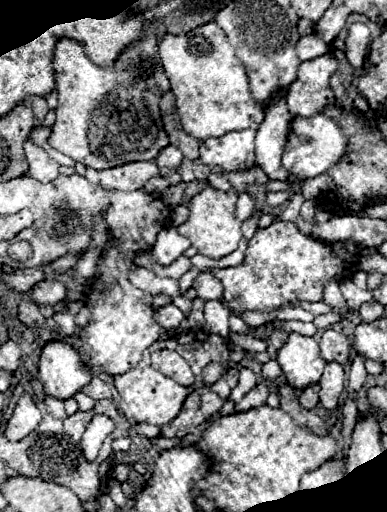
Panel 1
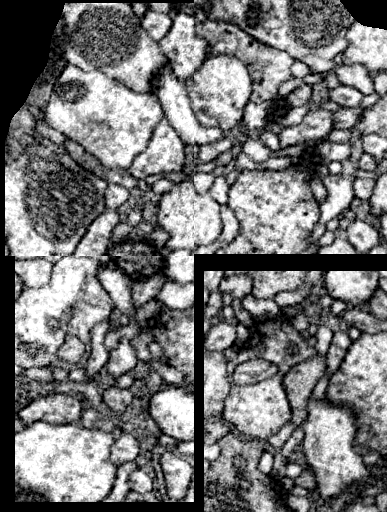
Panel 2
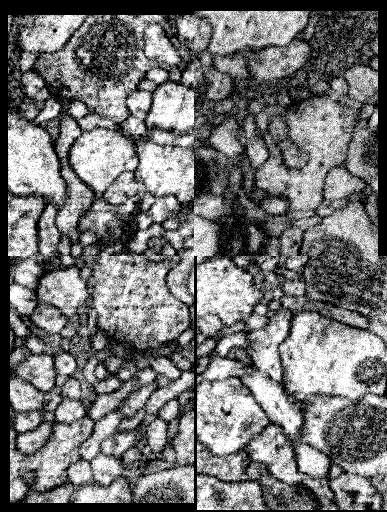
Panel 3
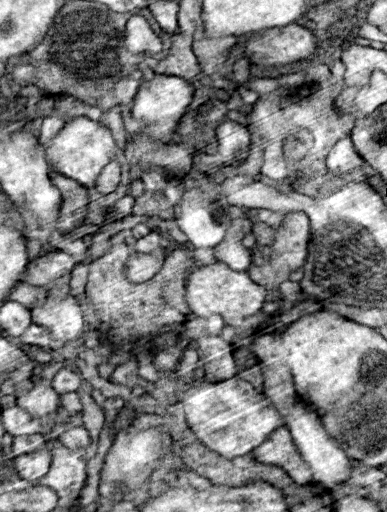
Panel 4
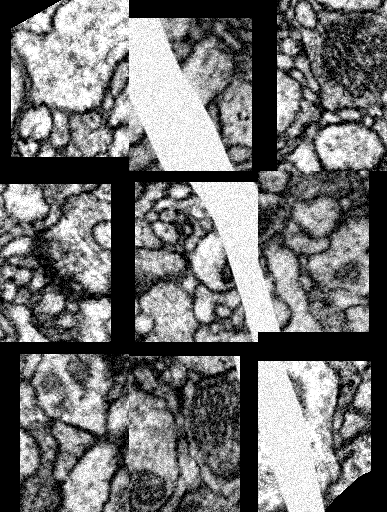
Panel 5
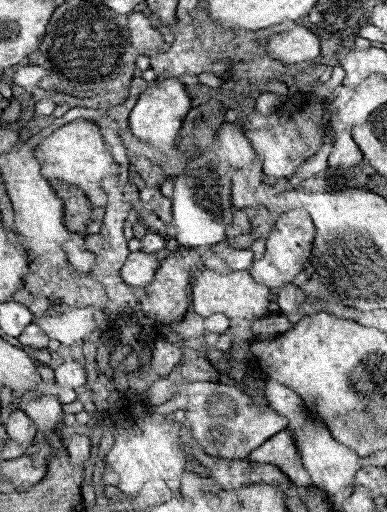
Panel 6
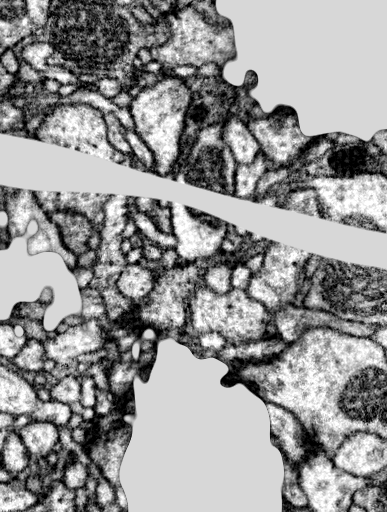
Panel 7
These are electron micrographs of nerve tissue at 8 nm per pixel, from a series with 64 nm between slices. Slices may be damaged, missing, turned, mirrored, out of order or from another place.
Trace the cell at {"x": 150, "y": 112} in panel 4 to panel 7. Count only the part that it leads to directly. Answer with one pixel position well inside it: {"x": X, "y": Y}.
{"x": 159, "y": 114}

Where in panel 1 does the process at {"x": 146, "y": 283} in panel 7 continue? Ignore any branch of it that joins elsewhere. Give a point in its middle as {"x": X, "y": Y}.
{"x": 208, "y": 287}

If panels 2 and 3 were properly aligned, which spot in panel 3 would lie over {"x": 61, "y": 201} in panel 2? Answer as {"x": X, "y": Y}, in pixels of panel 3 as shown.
{"x": 345, "y": 264}

